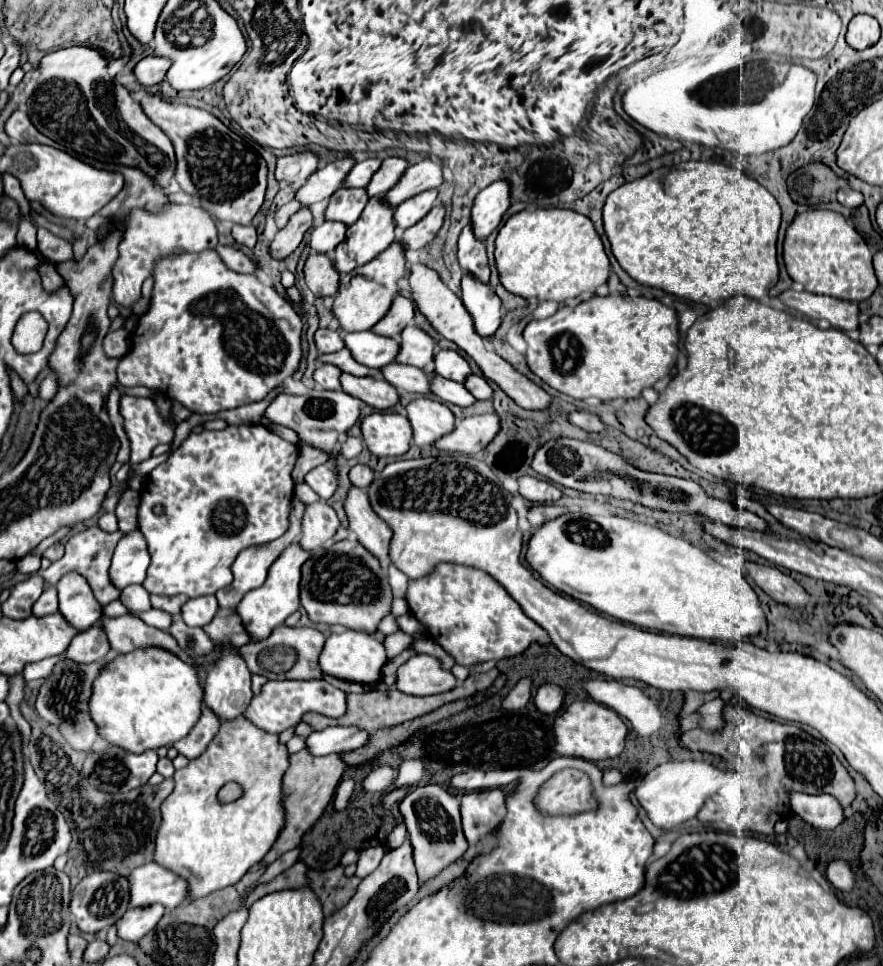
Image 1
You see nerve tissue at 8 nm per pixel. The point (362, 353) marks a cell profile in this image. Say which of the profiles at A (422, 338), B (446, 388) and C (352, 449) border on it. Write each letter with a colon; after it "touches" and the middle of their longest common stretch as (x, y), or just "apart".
A: touches (399, 349)
B: apart
C: apart

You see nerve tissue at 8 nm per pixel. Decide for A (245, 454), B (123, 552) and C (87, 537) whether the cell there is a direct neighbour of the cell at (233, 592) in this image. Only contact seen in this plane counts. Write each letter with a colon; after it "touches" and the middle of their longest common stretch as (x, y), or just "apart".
A: touches (257, 545)
B: apart
C: apart

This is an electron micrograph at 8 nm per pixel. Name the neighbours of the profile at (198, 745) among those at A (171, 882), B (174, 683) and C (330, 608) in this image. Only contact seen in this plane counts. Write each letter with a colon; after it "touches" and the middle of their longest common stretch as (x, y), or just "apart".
A: apart
B: touches (191, 728)
C: apart

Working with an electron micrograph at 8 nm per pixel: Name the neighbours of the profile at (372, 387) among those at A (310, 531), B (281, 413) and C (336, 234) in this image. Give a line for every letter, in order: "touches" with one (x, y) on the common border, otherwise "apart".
A: apart
B: touches (352, 395)
C: apart

